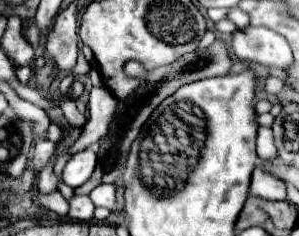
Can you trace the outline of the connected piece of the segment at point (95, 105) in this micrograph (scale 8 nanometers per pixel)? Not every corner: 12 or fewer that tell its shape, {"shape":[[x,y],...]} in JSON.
{"shape":[[105,88],[89,92],[89,134],[69,154],[99,142],[115,114],[115,96]]}

